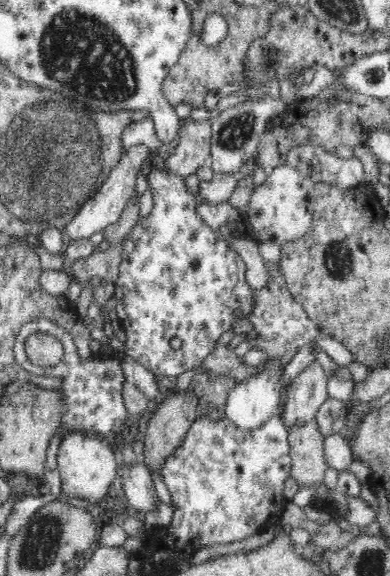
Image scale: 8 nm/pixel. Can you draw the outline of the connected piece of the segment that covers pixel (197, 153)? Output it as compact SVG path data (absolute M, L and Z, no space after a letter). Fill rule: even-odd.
M183 120L177 140L179 144L163 158L161 164L150 163L149 167L164 170L185 181L191 174L197 174L199 168L209 161L212 148L212 129L204 122Z

